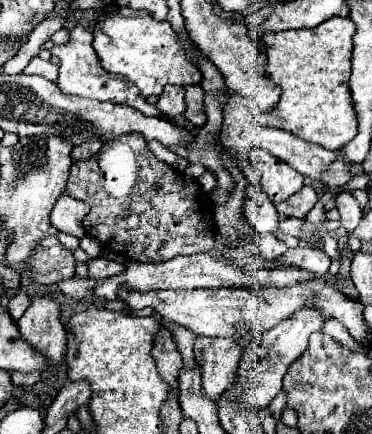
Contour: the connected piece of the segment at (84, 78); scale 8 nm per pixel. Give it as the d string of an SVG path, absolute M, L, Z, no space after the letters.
M75 27L71 29L71 39L67 45L55 45L51 49L51 55L57 55L61 65L59 65L59 79L57 79L57 87L67 93L67 95L77 95L77 97L87 97L87 99L97 99L97 101L113 101L113 103L119 103L119 105L127 105L127 107L133 107L137 111L141 111L143 115L161 115L157 111L157 107L149 105L139 89L135 89L135 85L121 77L121 75L111 75L107 73L105 69L101 69L99 65L99 59L97 59L97 53L95 49L91 47L91 41L93 41L93 35L89 29L85 27Z

